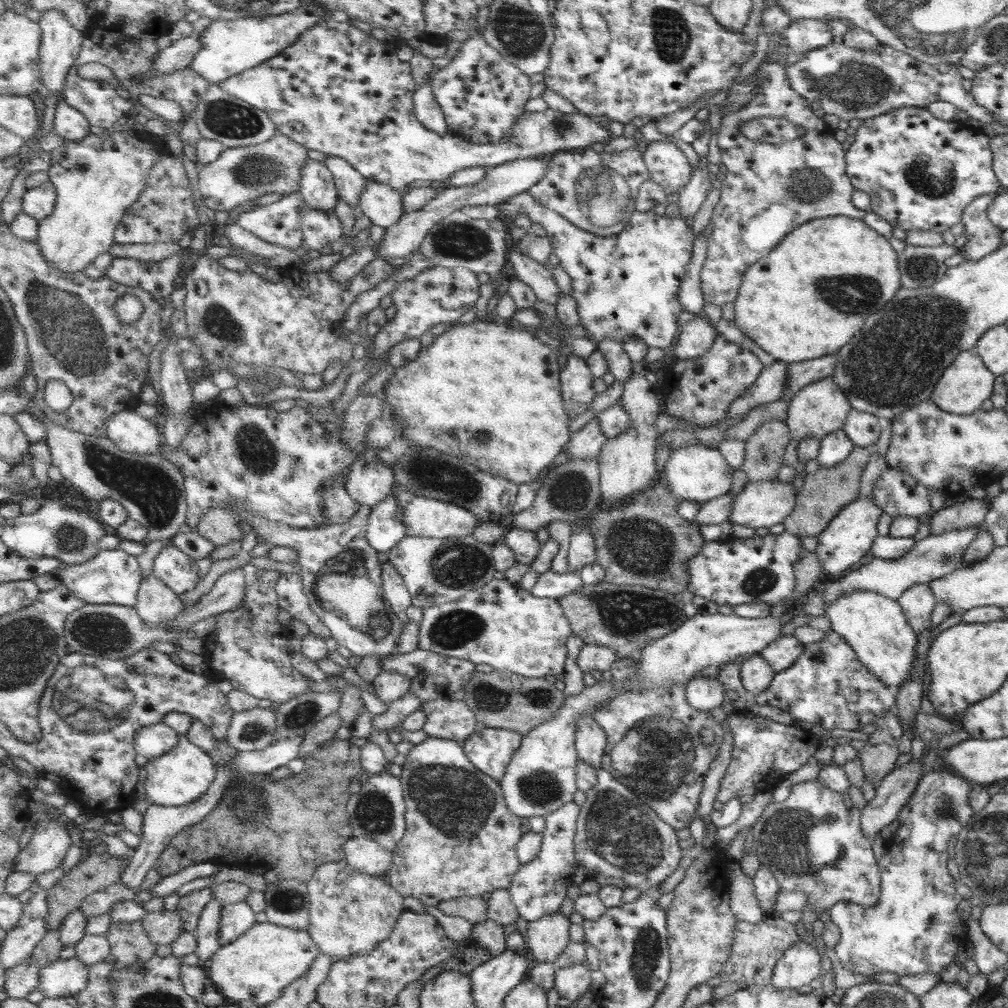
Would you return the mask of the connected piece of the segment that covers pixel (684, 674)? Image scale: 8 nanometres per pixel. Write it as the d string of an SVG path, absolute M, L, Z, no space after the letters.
M696 612L677 630L654 640L642 648L636 659L640 672L636 678L644 687L670 687L677 683L687 683L698 676L705 666L727 664L738 656L753 655L762 651L772 640L781 635L782 622L770 615L761 618L743 618L735 614L723 616L718 613Z

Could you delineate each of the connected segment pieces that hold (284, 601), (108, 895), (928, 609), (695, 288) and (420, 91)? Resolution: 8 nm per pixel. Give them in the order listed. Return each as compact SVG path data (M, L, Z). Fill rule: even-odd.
M283 573L277 580L275 592L277 592L280 610L283 608L289 611L293 619L307 624L313 634L321 635L324 639L331 636L331 630L325 627L325 624L319 620L319 616L315 616L315 612L311 610L310 600L306 596L299 573Z
M117 882L99 892L94 892L81 902L81 910L86 914L87 920L92 916L109 913L114 904L119 901L132 900L141 903L136 891L123 882Z
M928 583L912 584L902 593L897 598L897 605L901 608L911 630L917 635L928 627L936 600L931 596Z
M706 232L700 234L695 241L693 260L687 266L683 282L680 286L679 300L684 310L703 315L702 271L706 258Z
M431 75L431 81L425 83L423 86L418 87L414 92L415 115L419 118L419 121L421 121L422 124L426 126L427 129L430 129L433 132L447 134L449 133L449 128L446 122L446 114L439 106L434 89L432 88L432 79L433 75Z

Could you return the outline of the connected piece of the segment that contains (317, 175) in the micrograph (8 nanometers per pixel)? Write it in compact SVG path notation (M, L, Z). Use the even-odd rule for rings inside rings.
M312 159L302 168L300 193L307 204L322 211L333 211L340 198L333 172L324 161Z

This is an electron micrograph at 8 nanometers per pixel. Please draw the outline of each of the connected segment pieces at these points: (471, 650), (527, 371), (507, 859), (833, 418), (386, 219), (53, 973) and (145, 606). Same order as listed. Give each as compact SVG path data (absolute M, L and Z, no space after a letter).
M493 579L489 584L484 587L472 590L468 592L466 596L463 596L460 600L455 600L446 604L436 605L424 610L424 621L420 624L420 647L423 650L433 651L439 654L462 658L475 664L489 664L495 670L499 672L515 672L526 676L527 678L541 678L547 674L558 675L563 674L566 670L566 662L569 654L569 649L567 648L567 639L574 635L574 631L571 628L570 620L567 619L564 613L563 606L560 604L559 600L553 598L538 598L533 596L532 591L524 590L519 587L517 583L513 583L507 579Z
M489 319L472 323L453 324L452 329L441 333L437 338L417 356L415 360L407 362L400 367L394 367L394 375L384 387L384 400L392 408L392 414L406 424L402 436L408 441L414 442L419 448L434 448L445 454L453 454L459 458L465 458L469 464L475 464L477 468L483 468L484 472L493 472L494 476L505 477L506 480L516 484L531 484L537 481L543 470L557 463L563 452L569 447L571 430L569 430L570 415L566 411L565 397L562 395L561 368L558 351L543 344L535 337L532 329L517 330L507 325L506 322L490 322Z
M427 736L420 744L415 744L414 747L406 756L406 762L403 767L403 774L401 774L401 782L407 786L405 788L406 800L406 833L399 841L397 848L392 852L394 856L394 864L391 865L390 870L386 874L386 879L393 888L404 896L412 896L417 898L423 905L437 907L439 903L446 900L458 899L459 897L480 897L485 892L495 892L499 889L509 889L514 882L514 876L520 872L522 861L518 857L518 844L524 835L521 830L521 824L524 819L516 815L506 803L504 790L502 784L495 780L492 776L481 772L465 753L462 743L454 740L435 738Z
M831 377L806 384L795 394L786 406L786 417L784 423L789 429L789 436L799 442L802 438L811 437L821 440L828 432L839 430L852 408L844 397L843 392L833 382Z
M368 180L360 198L360 209L372 223L387 228L406 214L402 195L389 185Z
M76 957L57 960L40 970L40 992L47 998L75 996L87 989L89 970Z
M155 573L142 579L135 610L150 625L164 625L178 619L187 608L178 593L167 586Z

